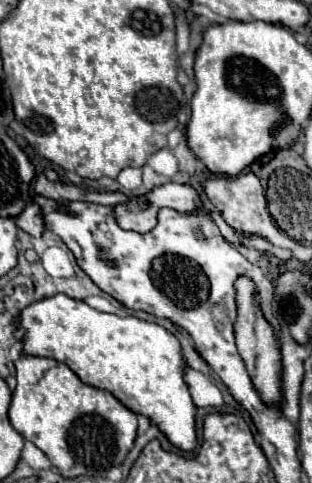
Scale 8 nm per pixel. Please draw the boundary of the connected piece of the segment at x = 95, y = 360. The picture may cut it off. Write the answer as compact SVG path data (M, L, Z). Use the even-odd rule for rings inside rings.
M57 294L53 298L45 298L41 302L27 306L19 316L19 328L25 330L23 354L47 356L67 364L85 384L111 392L125 408L129 408L135 414L147 416L151 424L155 424L175 448L183 452L193 452L197 448L195 404L183 380L187 360L181 352L179 340L171 332L167 332L159 324L145 322L135 316L119 318L115 314L97 312L89 304L73 300L65 294Z

